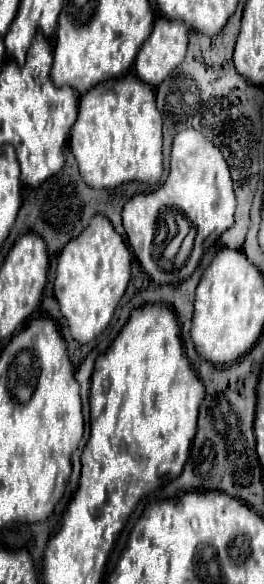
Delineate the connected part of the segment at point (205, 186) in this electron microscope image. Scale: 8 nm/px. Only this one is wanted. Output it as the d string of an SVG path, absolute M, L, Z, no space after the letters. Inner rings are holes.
M182 130L172 144L168 178L158 190L132 196L124 204L122 220L124 220L128 244L134 256L140 260L146 274L158 284L180 284L192 276L204 250L210 248L222 236L222 232L234 224L234 210L236 210L236 196L232 188L230 168L222 152L212 142L208 142L200 132Z

